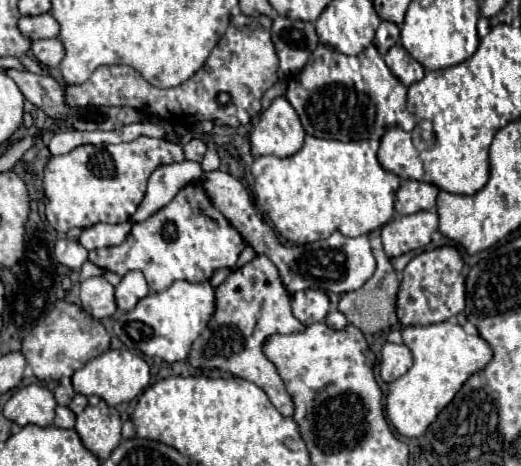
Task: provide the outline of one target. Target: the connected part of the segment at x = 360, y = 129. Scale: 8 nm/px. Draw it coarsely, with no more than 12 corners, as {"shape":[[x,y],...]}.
{"shape":[[318,45],[286,99],[312,137],[416,127],[374,45]]}

